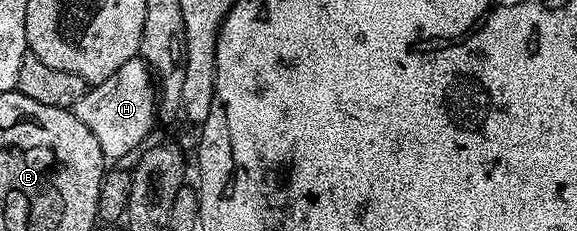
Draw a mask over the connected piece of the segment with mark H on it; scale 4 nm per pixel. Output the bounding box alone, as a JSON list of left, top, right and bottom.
[73,56,157,160]

